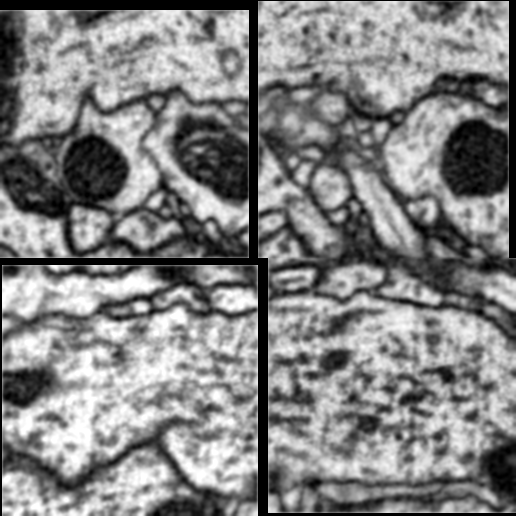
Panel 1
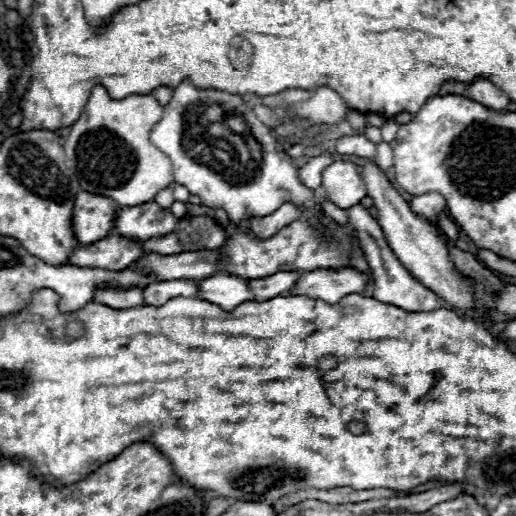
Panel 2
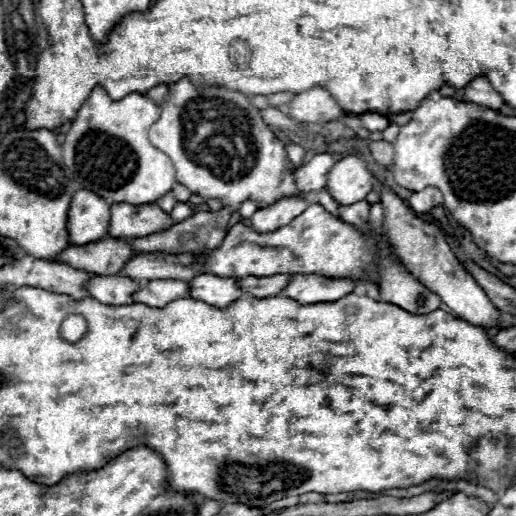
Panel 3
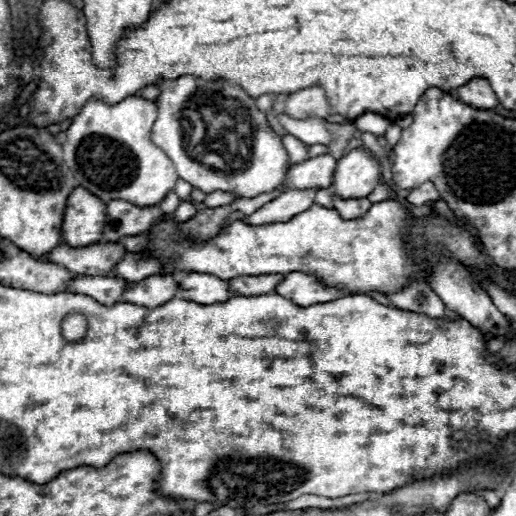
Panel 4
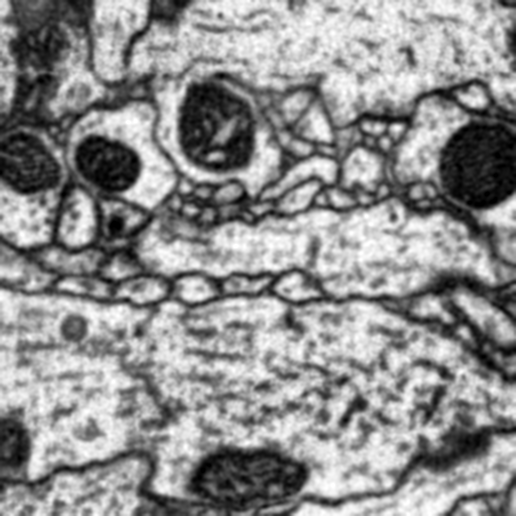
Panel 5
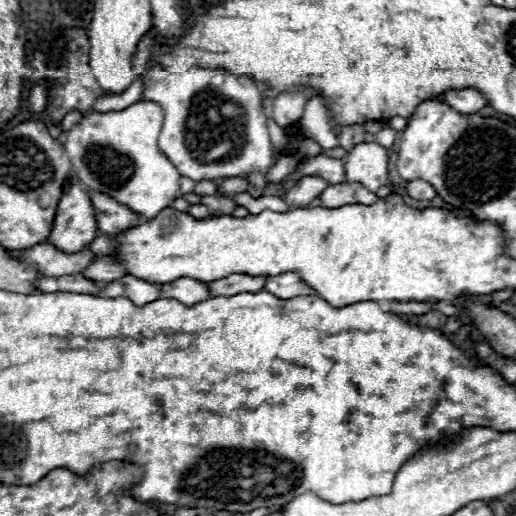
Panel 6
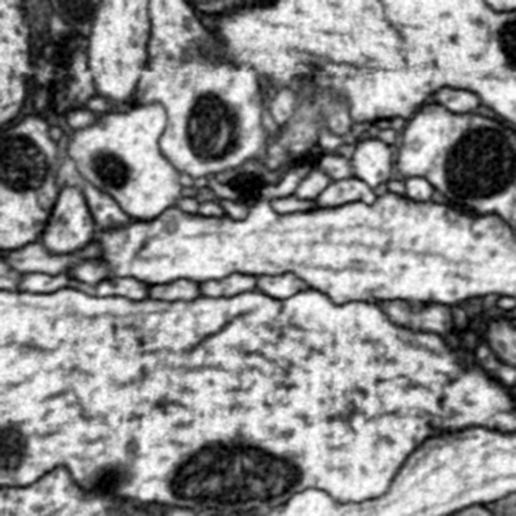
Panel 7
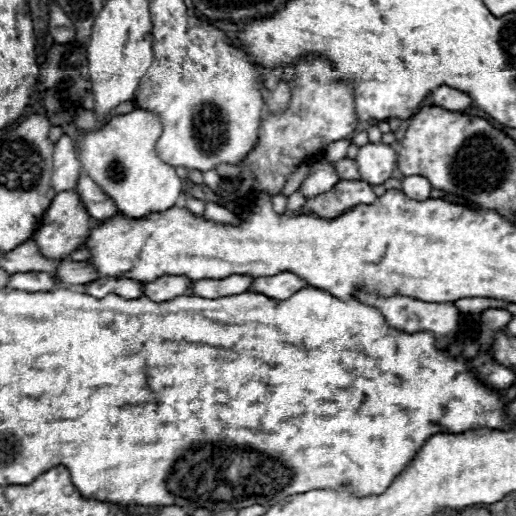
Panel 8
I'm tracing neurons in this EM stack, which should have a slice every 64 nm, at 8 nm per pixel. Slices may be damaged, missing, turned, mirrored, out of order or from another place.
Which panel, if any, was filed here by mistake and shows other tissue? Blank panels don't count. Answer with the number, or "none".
none

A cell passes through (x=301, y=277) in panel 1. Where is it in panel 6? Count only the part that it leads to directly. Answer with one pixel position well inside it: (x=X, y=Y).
(x=230, y=286)

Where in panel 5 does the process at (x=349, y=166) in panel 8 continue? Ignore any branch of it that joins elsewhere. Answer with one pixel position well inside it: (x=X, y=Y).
(x=326, y=169)

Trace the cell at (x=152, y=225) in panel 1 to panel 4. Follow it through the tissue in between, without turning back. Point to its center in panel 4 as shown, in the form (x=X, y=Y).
(x=122, y=219)

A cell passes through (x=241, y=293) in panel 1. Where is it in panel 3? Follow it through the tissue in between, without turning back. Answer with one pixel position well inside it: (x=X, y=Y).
(x=221, y=293)

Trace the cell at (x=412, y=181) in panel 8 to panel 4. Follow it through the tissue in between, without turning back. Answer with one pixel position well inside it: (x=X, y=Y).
(x=427, y=193)

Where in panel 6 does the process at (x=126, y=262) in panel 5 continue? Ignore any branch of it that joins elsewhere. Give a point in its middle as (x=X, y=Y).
(x=104, y=270)

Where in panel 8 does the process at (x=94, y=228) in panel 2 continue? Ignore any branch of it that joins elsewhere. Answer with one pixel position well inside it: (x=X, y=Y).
(x=65, y=227)

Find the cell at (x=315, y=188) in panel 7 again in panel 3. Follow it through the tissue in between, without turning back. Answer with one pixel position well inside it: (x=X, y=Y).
(x=285, y=211)

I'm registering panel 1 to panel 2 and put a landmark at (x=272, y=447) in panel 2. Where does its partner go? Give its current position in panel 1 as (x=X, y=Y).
(x=282, y=444)

